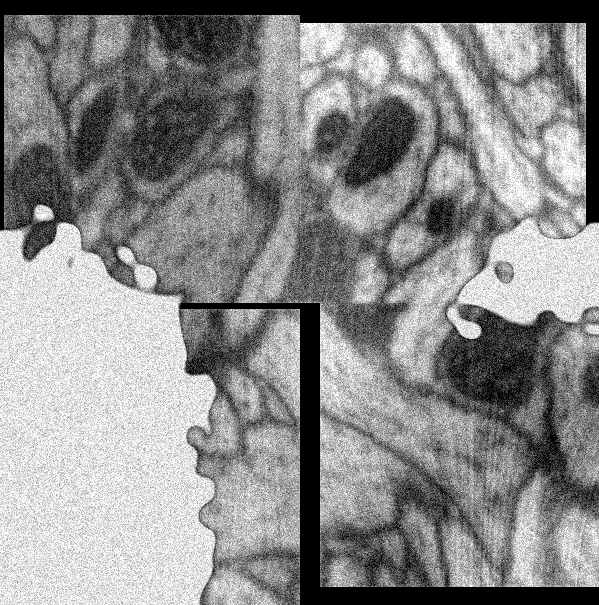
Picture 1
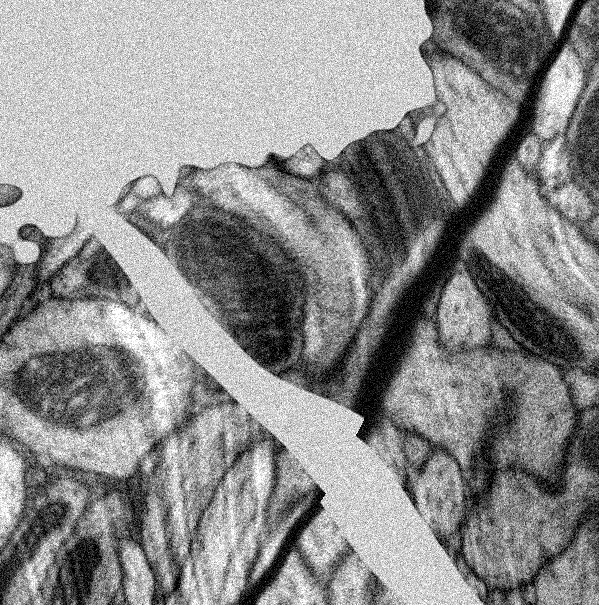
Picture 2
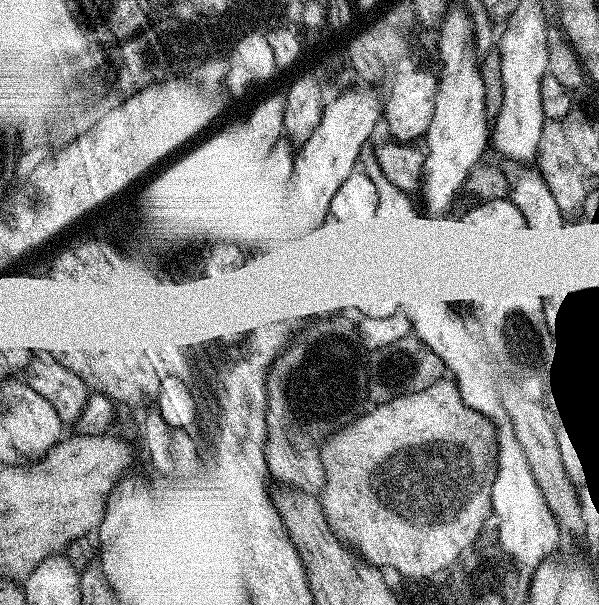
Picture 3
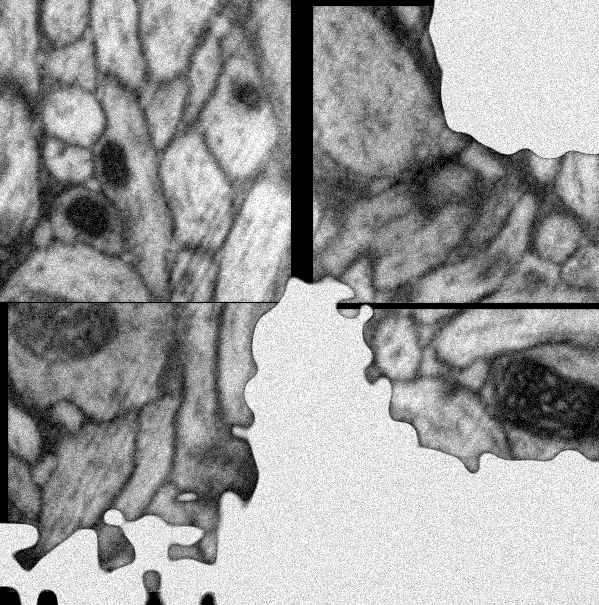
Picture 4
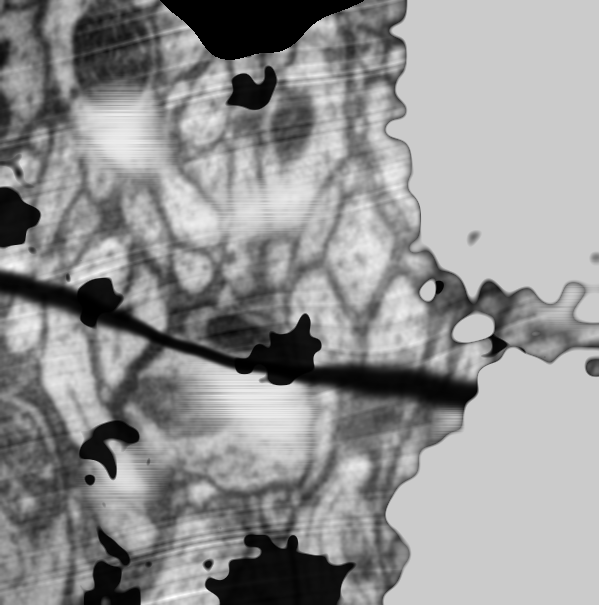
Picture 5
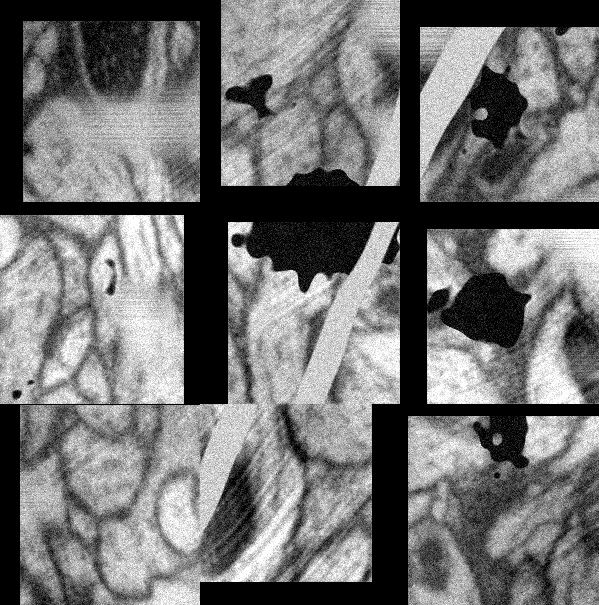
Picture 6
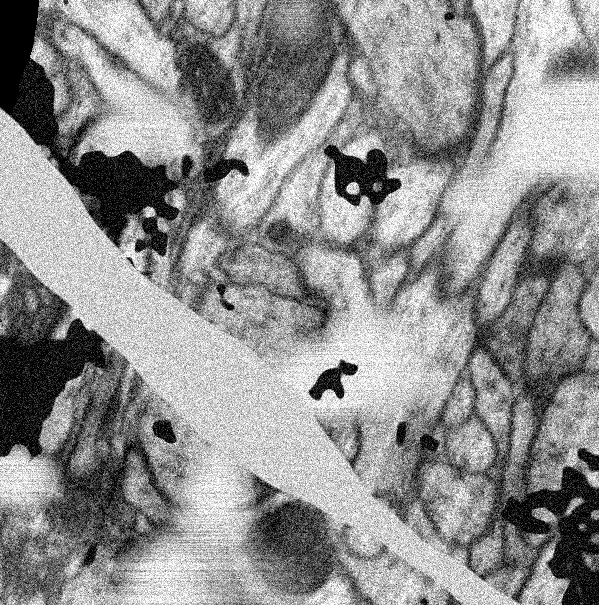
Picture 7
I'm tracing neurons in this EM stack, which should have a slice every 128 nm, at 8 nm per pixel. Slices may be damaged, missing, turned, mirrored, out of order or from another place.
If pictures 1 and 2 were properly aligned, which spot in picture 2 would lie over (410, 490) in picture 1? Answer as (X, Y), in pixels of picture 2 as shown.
(294, 469)

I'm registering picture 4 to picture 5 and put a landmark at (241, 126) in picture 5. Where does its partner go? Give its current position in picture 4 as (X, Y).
(106, 17)

